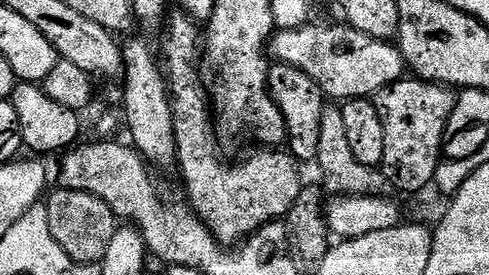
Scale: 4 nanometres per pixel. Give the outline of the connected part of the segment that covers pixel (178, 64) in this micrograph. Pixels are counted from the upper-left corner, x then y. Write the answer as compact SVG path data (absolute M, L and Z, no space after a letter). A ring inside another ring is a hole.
M179 16L167 22L164 53L162 49L162 68L172 102L175 164L180 165L180 177L188 192L186 200L192 210L221 245L232 247L251 237L263 225L287 218L306 181L300 178L301 166L296 158L287 151L260 151L264 153L256 153L233 165L216 157L214 113L205 82L203 85L196 74L196 65L198 69L202 61L202 29L191 17Z

